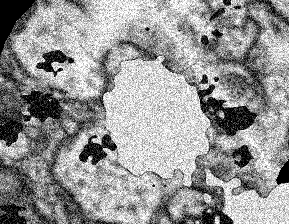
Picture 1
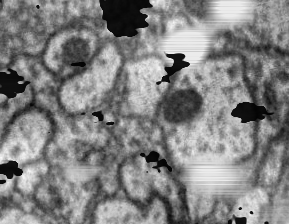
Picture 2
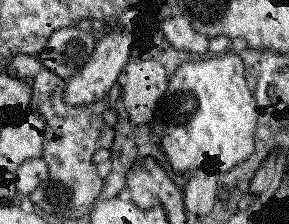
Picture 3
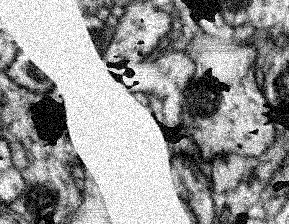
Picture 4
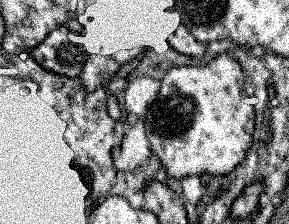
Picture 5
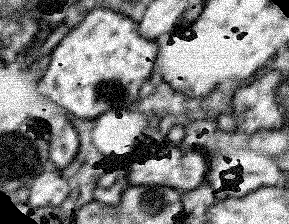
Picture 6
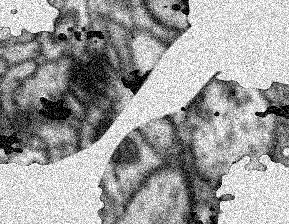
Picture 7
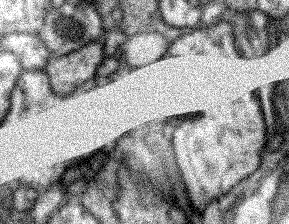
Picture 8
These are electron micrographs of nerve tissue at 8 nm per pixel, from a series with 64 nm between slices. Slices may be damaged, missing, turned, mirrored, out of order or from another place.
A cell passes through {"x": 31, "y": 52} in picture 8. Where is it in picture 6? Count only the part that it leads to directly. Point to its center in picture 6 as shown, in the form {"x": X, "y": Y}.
{"x": 195, "y": 203}

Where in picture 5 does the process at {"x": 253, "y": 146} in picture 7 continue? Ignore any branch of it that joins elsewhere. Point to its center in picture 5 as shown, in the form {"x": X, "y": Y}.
{"x": 202, "y": 124}

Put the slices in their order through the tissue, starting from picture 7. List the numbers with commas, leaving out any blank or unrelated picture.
7, 1, 8, 6, 2, 3, 4, 5

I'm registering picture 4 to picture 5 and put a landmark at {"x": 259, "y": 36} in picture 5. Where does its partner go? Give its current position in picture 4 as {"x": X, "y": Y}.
{"x": 282, "y": 24}

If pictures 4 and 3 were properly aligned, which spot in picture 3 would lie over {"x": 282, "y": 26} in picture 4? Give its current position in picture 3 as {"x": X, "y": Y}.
{"x": 260, "y": 38}

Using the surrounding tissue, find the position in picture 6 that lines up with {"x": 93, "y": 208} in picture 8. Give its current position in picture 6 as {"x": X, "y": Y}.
{"x": 236, "y": 104}

